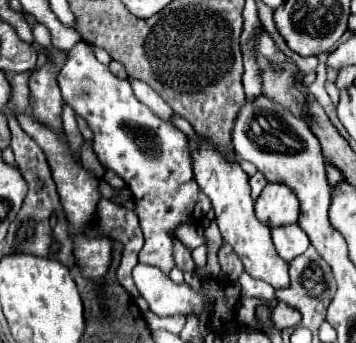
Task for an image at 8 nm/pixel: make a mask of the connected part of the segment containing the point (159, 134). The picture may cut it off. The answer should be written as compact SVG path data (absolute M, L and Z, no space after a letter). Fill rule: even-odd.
M84 43L68 51L68 59L58 73L58 85L64 101L82 115L94 131L94 153L100 163L116 171L132 191L134 211L146 239L138 255L140 263L156 265L164 273L170 273L174 267L176 229L182 223L200 223L212 209L210 199L194 181L186 135L140 103L130 81L112 75L108 65L98 63Z

